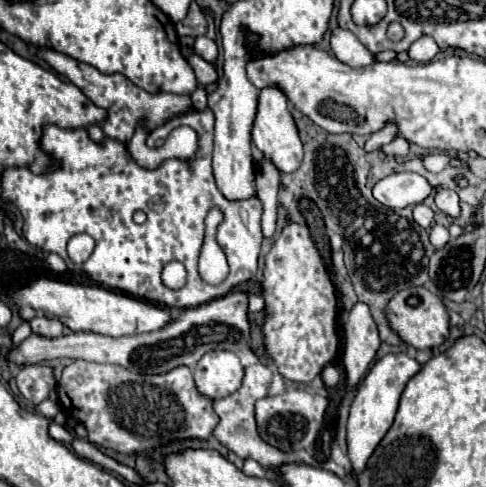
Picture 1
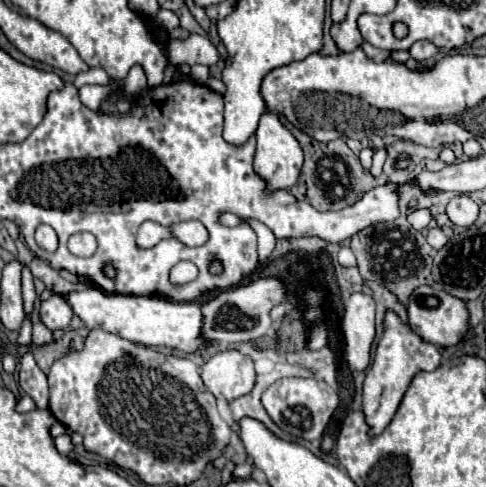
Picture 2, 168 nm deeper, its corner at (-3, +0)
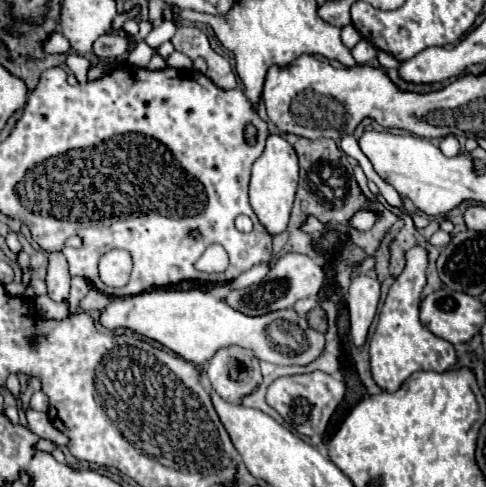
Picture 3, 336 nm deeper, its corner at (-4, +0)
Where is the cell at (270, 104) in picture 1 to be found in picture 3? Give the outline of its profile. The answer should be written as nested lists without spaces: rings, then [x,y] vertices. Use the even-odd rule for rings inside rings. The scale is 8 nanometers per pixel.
[[[270,136],[264,148],[264,154],[252,166],[252,180],[250,180],[252,210],[256,212],[260,224],[270,236],[286,232],[296,184],[298,184],[298,158],[294,148],[284,138]]]

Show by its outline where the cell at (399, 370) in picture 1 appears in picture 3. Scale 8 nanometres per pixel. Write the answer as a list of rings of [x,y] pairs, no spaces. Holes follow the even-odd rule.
[[[414,246],[406,252],[406,266],[388,290],[388,298],[380,310],[378,326],[370,340],[370,370],[376,384],[386,392],[396,392],[402,384],[420,370],[446,372],[456,364],[456,350],[450,342],[434,336],[420,322],[420,294],[426,286],[428,252]]]

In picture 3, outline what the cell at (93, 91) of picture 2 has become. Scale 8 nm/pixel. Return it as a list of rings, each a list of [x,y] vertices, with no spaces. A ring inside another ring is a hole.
[[[70,52],[68,58],[66,58],[66,64],[74,72],[78,82],[84,84],[86,82],[86,72],[88,72],[88,58],[84,58],[84,56],[76,54],[76,52]]]

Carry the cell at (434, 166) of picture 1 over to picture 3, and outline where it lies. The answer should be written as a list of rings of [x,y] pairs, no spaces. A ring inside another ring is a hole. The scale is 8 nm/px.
[[[448,134],[448,136],[444,136],[442,142],[440,142],[440,150],[442,150],[446,156],[456,156],[456,154],[460,154],[460,144],[458,144],[458,140],[456,140],[452,134]]]

